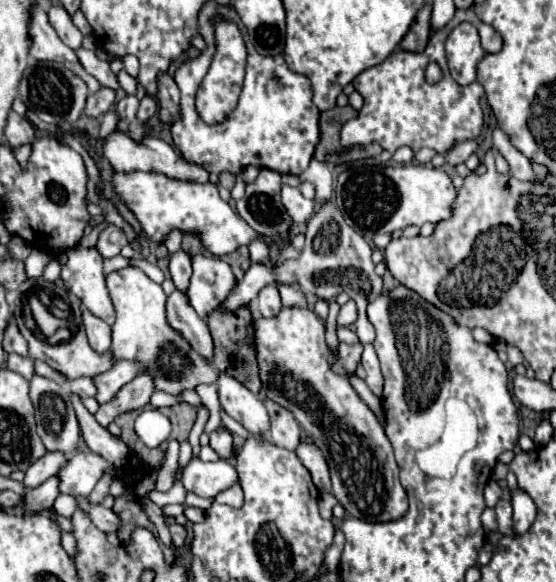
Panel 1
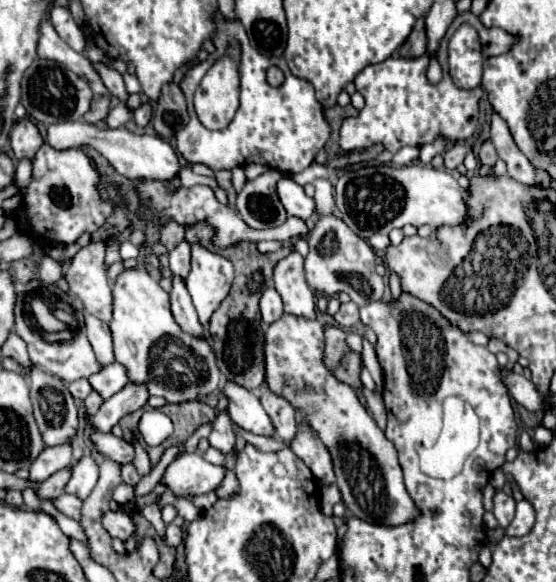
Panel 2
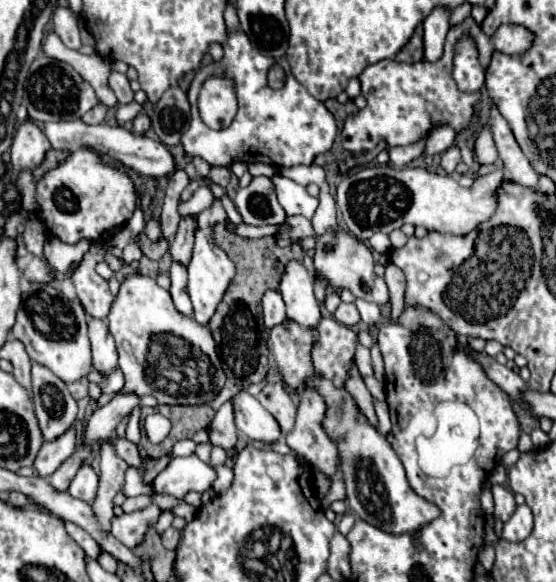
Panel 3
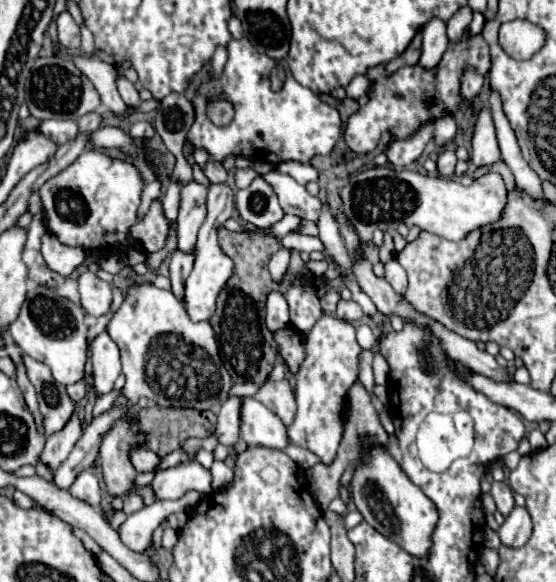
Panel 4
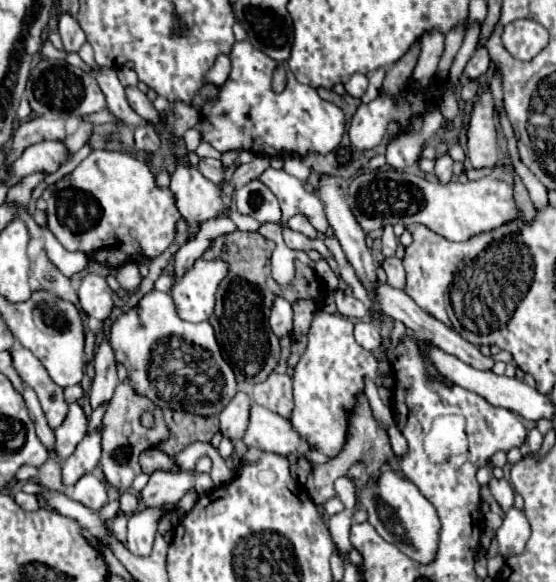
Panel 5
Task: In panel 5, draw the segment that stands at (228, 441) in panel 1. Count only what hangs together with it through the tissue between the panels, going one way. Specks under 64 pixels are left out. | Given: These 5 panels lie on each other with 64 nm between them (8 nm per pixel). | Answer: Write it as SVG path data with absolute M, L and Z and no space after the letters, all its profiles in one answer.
M238 392L220 412L220 432L224 438L238 440L244 436L248 426L248 406L250 396L246 392Z

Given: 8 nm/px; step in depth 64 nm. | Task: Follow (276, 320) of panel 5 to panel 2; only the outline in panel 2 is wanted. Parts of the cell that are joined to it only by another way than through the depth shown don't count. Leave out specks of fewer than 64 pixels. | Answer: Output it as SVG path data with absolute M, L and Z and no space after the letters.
M266 286L262 290L262 296L260 296L260 314L262 314L262 322L268 324L268 322L276 322L276 318L280 318L280 314L284 314L284 308L282 308L282 298L280 294L272 288L272 286Z

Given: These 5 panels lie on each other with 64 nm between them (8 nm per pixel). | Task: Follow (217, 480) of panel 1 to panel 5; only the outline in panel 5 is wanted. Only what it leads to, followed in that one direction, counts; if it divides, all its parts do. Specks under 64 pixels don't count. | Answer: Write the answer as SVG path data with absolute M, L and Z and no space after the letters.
M158 470L142 490L142 500L146 506L162 506L164 502L178 502L192 488L198 494L208 494L208 490L214 488L210 474L200 474L196 470Z

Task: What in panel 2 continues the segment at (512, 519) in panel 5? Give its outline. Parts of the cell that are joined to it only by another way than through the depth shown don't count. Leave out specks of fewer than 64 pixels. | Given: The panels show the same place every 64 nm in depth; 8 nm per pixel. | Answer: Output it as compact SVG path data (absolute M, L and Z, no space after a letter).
M528 500L516 502L516 516L512 524L506 528L508 536L524 536L534 526L534 506Z

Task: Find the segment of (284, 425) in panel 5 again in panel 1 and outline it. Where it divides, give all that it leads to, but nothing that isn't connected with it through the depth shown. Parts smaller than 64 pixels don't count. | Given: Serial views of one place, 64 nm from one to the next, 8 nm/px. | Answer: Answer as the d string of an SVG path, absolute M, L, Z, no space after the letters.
M228 374L218 378L218 398L228 416L238 420L248 432L264 434L268 432L268 412L262 400L258 400L246 386Z

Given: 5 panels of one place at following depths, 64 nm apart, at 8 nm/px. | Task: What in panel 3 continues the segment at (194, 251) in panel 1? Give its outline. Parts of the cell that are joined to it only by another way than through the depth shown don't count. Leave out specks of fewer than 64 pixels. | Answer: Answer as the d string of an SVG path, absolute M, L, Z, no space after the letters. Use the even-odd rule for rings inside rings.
M220 224L214 226L214 244L222 248L228 254L228 258L236 264L236 276L232 284L228 286L222 302L218 304L216 314L212 316L208 324L216 342L216 352L228 380L234 380L244 386L258 384L266 378L270 370L268 332L264 328L262 314L260 314L260 298L264 296L266 288L278 288L280 272L290 258L302 260L302 248L298 244L292 244L290 248L276 248L272 236L266 236L260 240L240 238L238 234L228 232ZM276 260L278 260L278 266L274 266Z

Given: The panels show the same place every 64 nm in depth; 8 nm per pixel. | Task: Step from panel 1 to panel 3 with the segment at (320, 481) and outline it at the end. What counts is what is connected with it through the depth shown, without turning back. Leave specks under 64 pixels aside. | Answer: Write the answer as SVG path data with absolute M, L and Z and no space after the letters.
M304 390L298 406L296 426L292 434L286 436L288 446L300 454L314 470L322 472L326 478L334 478L338 472L336 462L336 446L332 446L332 440L324 434L320 426L320 418L324 418L324 400L316 390Z

